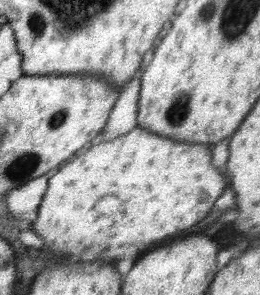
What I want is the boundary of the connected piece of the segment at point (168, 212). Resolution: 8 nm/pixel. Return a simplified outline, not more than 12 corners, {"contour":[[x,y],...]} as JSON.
{"contour":[[139,125],[48,180],[54,257],[148,246],[230,181],[208,143]]}

